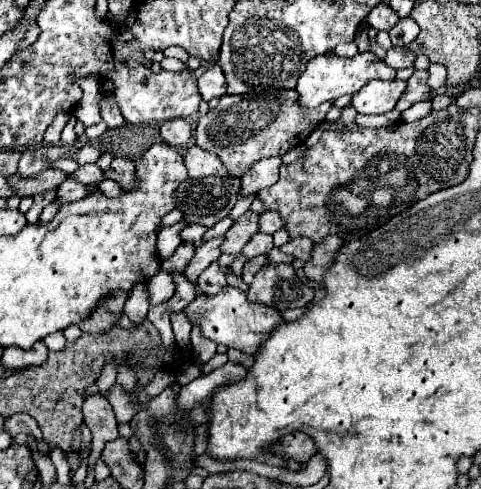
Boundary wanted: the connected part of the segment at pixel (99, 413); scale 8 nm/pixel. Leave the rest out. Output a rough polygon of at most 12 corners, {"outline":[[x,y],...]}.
{"outline":[[106,397],[84,401],[84,421],[92,431],[94,467],[104,445],[118,437],[116,417]]}

